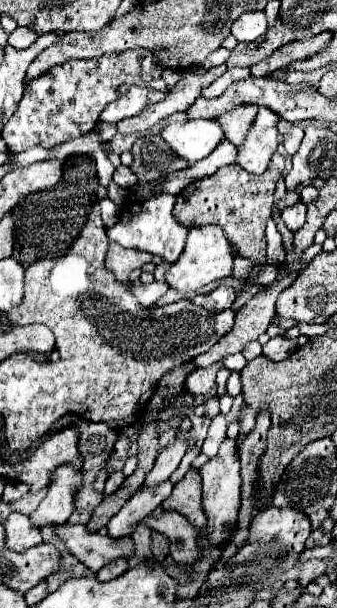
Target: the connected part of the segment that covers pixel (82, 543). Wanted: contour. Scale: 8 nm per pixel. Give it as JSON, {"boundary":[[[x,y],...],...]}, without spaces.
{"boundary":[[[58,525],[56,533],[66,541],[66,547],[94,573],[106,563],[118,557],[130,557],[134,551],[134,543],[130,537],[112,539],[108,535],[90,533],[84,525]]]}

